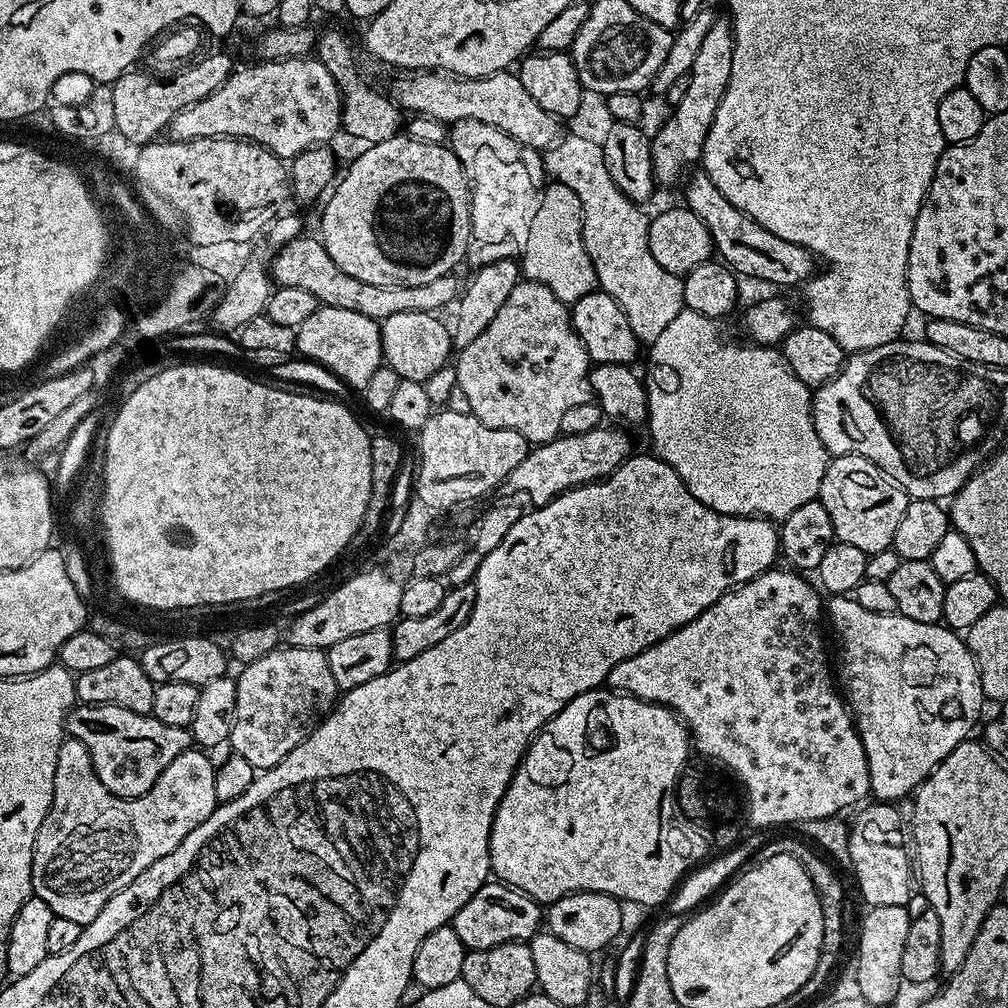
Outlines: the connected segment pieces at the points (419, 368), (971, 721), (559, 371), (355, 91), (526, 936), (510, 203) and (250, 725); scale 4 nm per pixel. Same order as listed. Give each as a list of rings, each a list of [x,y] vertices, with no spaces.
[[[403,312],[390,314],[390,318],[379,321],[383,363],[393,368],[400,375],[401,380],[419,380],[428,382],[428,379],[443,366],[453,355],[452,332],[449,325],[440,321],[439,315],[431,312]]]
[[[851,595],[832,596],[826,604],[826,620],[832,623],[832,632],[836,635],[836,652],[834,648],[834,668],[838,673],[838,684],[842,695],[851,711],[852,719],[856,721],[856,729],[860,732],[862,746],[866,750],[866,762],[870,774],[870,792],[880,802],[900,802],[903,796],[911,797],[916,789],[924,783],[932,771],[948,757],[950,750],[957,748],[963,740],[973,735],[972,727],[980,716],[980,711],[986,705],[986,697],[982,690],[980,671],[972,652],[968,649],[965,637],[957,634],[943,623],[927,624],[914,622],[914,618],[906,618],[899,614],[883,616],[874,614],[874,610],[866,610],[858,606],[858,602]]]
[[[524,278],[514,286],[509,298],[495,315],[486,330],[478,335],[470,346],[458,352],[455,387],[466,394],[470,412],[486,426],[518,430],[529,445],[549,444],[561,435],[568,412],[580,408],[594,393],[590,383],[590,361],[586,346],[572,329],[572,313],[544,284]]]
[[[328,28],[324,33],[317,35],[314,40],[314,56],[330,70],[334,82],[340,88],[340,126],[343,135],[353,136],[356,140],[364,140],[365,145],[386,142],[394,138],[401,131],[402,110],[395,100],[375,92],[361,78],[356,69],[356,60],[352,57],[352,46],[342,33],[334,28]]]
[[[489,882],[476,891],[474,898],[470,898],[470,902],[466,902],[466,906],[458,910],[458,914],[454,914],[450,926],[456,931],[458,938],[462,938],[464,947],[468,950],[486,950],[515,940],[528,942],[541,931],[542,908],[537,901],[531,900],[517,888],[511,888],[509,884]]]
[[[477,120],[456,121],[447,133],[446,144],[458,162],[462,162],[468,191],[472,194],[472,241],[468,244],[467,263],[472,263],[472,268],[477,270],[503,259],[523,257],[534,214],[538,214],[544,198],[543,155],[510,138],[498,126]]]
[[[278,646],[270,654],[262,654],[262,658],[258,658],[258,662],[250,662],[243,665],[239,669],[240,676],[235,677],[238,686],[238,710],[236,711],[236,721],[232,727],[232,739],[230,748],[235,755],[246,758],[246,762],[250,762],[250,766],[257,770],[273,768],[278,766],[278,762],[282,762],[282,758],[286,758],[286,754],[290,754],[290,750],[294,750],[294,746],[298,746],[301,742],[315,730],[317,724],[328,715],[336,706],[338,699],[338,689],[334,682],[334,674],[330,674],[330,662],[328,661],[327,651],[323,648],[294,648],[291,646]]]

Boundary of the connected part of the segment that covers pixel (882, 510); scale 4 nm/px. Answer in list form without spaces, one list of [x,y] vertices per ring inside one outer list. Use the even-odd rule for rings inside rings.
[[[851,455],[832,456],[825,463],[818,499],[826,506],[830,522],[834,522],[836,540],[850,542],[850,546],[858,546],[858,550],[871,554],[892,547],[894,530],[898,530],[898,522],[902,514],[906,514],[910,497],[892,483],[877,464]]]

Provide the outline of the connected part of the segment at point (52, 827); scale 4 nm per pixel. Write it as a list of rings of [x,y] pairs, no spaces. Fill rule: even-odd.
[[[71,738],[60,741],[56,769],[54,770],[54,794],[50,802],[50,810],[38,826],[38,838],[32,855],[32,891],[46,906],[50,906],[53,916],[70,918],[79,924],[88,924],[100,913],[102,906],[118,894],[142,870],[149,868],[154,861],[170,854],[210,814],[217,806],[214,794],[214,778],[217,765],[207,751],[189,750],[178,754],[166,770],[154,782],[152,789],[133,800],[123,800],[120,796],[110,794],[106,786],[98,778],[94,766],[90,762],[90,754],[82,742]]]

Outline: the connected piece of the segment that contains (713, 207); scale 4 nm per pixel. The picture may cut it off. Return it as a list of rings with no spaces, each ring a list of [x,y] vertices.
[[[700,170],[692,181],[687,181],[688,189],[685,190],[686,207],[710,230],[714,252],[723,263],[727,264],[737,277],[749,276],[752,280],[765,280],[768,284],[781,284],[784,288],[803,286],[812,279],[817,271],[817,257],[813,256],[808,248],[798,246],[794,242],[786,242],[786,238],[778,238],[766,226],[754,222],[754,218],[747,216],[708,176]]]

